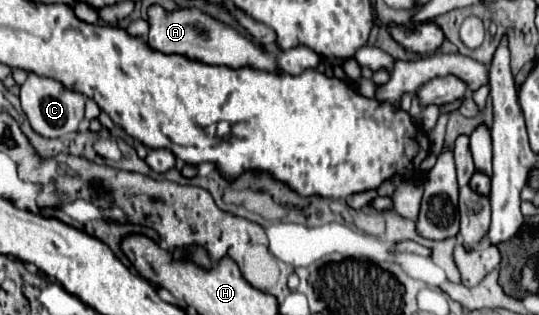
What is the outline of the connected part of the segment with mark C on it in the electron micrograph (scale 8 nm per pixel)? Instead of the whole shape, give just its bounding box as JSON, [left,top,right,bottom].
[21,73,85,137]

